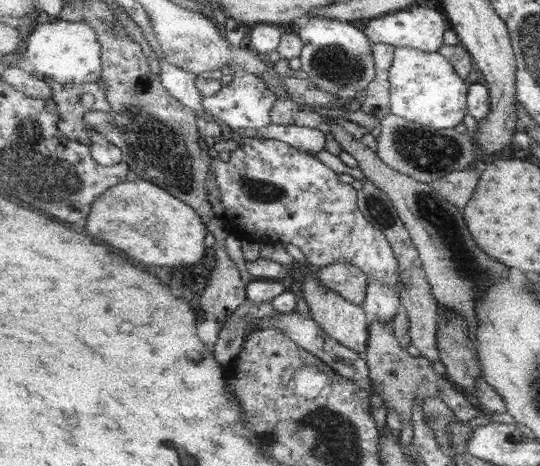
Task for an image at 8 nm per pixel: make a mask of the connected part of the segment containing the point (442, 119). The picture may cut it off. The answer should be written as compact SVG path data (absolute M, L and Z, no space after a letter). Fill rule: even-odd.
M400 47L395 49L395 59L390 67L389 78L391 83L391 113L399 115L408 121L421 123L424 127L434 129L454 129L464 121L469 114L468 97L469 82L462 79L453 64L436 51L422 51L413 47Z

